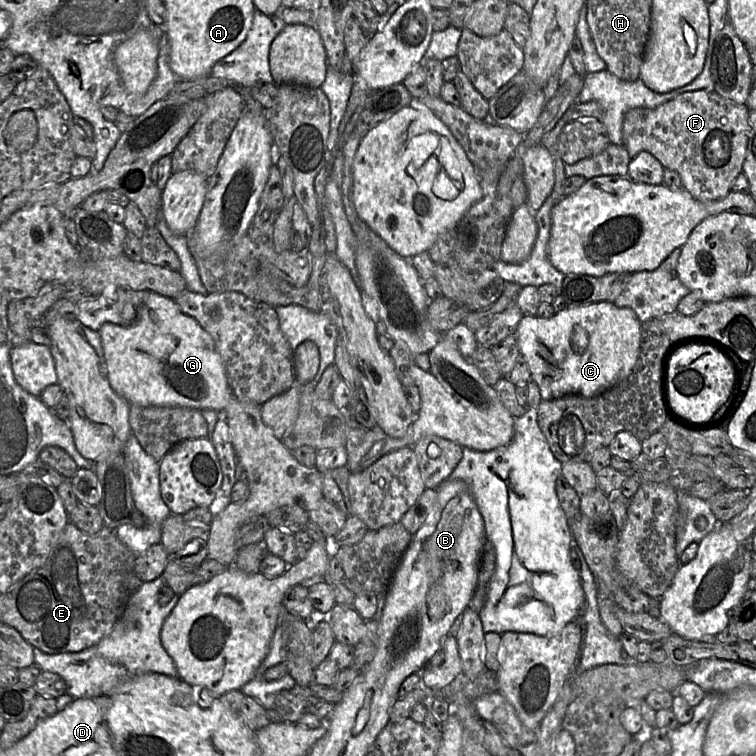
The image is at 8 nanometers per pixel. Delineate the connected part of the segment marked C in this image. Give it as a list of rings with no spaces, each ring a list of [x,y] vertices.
[[[597,302],[568,307],[548,319],[524,315],[516,337],[543,400],[570,394],[591,398],[620,384],[631,373],[640,352],[641,324],[633,309]]]

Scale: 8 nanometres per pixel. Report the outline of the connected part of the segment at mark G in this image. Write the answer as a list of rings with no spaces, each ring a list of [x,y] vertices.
[[[150,292],[130,324],[107,322],[98,332],[104,353],[104,374],[112,389],[130,405],[178,406],[224,412],[233,397],[224,361],[213,338],[193,317],[183,313],[174,299]]]

